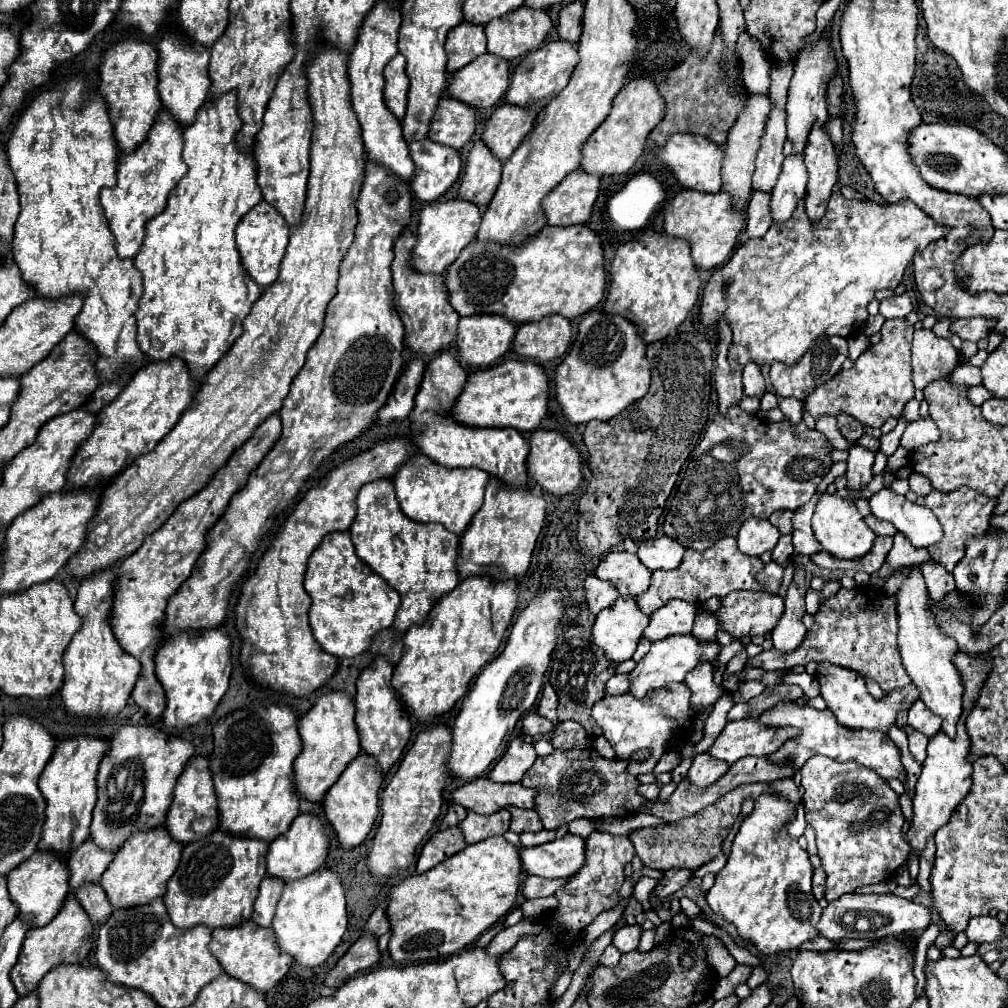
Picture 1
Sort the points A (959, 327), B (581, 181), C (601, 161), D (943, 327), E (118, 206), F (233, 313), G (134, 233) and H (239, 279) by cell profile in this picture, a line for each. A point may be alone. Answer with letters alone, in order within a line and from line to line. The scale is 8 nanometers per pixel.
A
B
C
D
E G
F H

